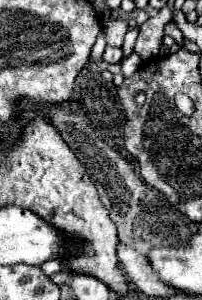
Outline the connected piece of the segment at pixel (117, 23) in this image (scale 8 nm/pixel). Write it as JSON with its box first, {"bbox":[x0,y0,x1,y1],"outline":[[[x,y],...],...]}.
{"bbox":[105,20,127,48],"outline":[[[109,20],[107,22],[107,30],[105,30],[105,38],[107,38],[107,46],[115,46],[115,48],[121,48],[123,44],[123,38],[125,38],[125,32],[127,32],[127,22],[123,20]]]}

